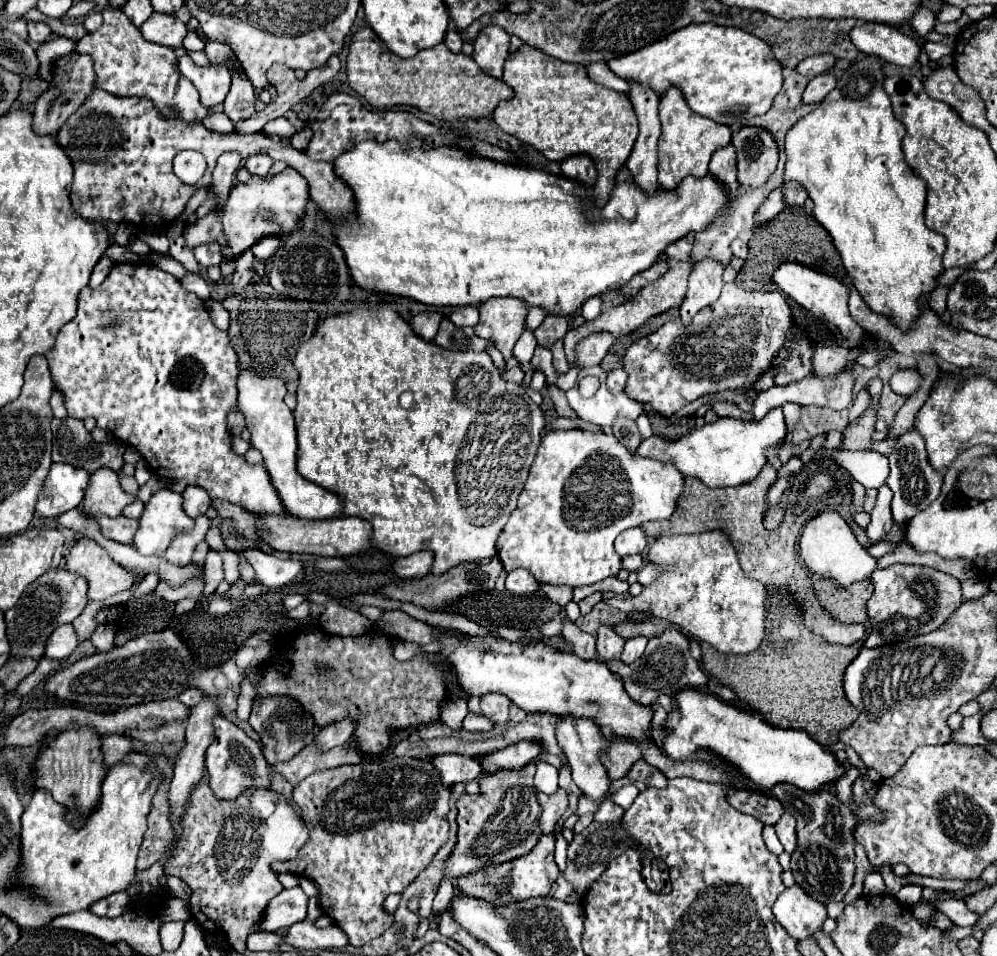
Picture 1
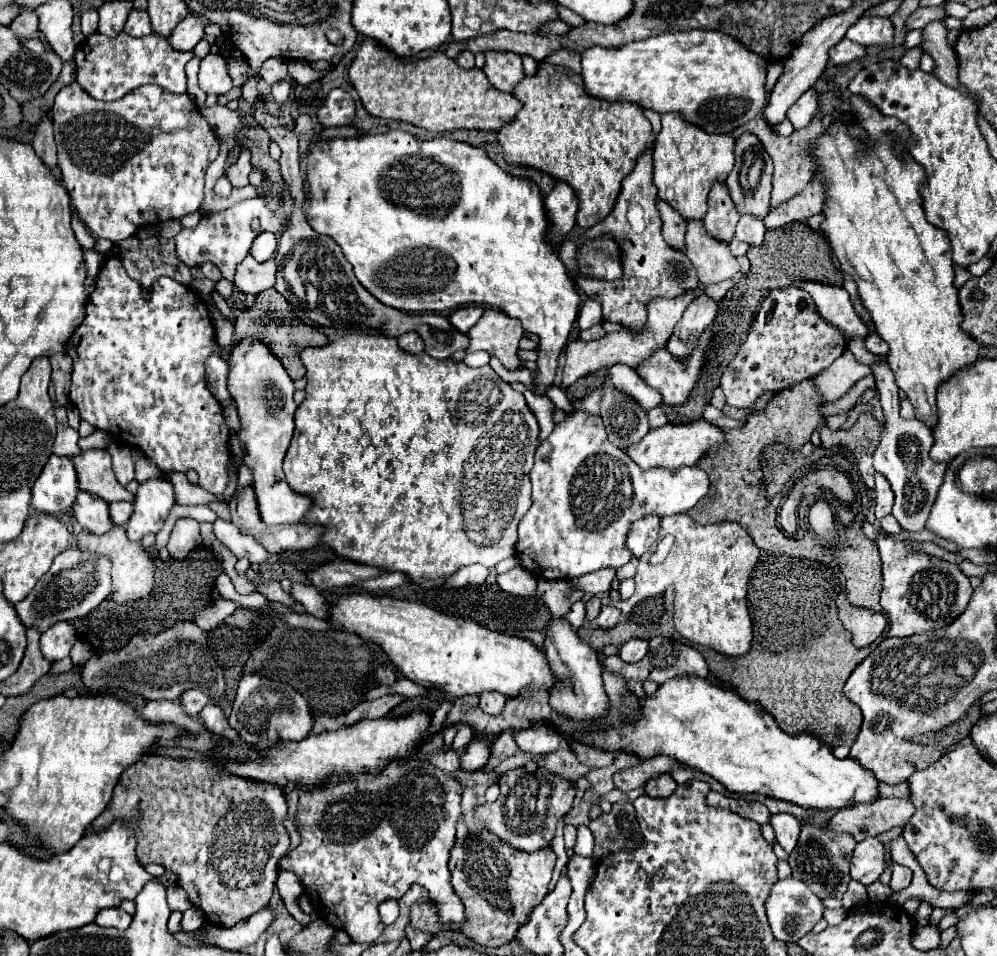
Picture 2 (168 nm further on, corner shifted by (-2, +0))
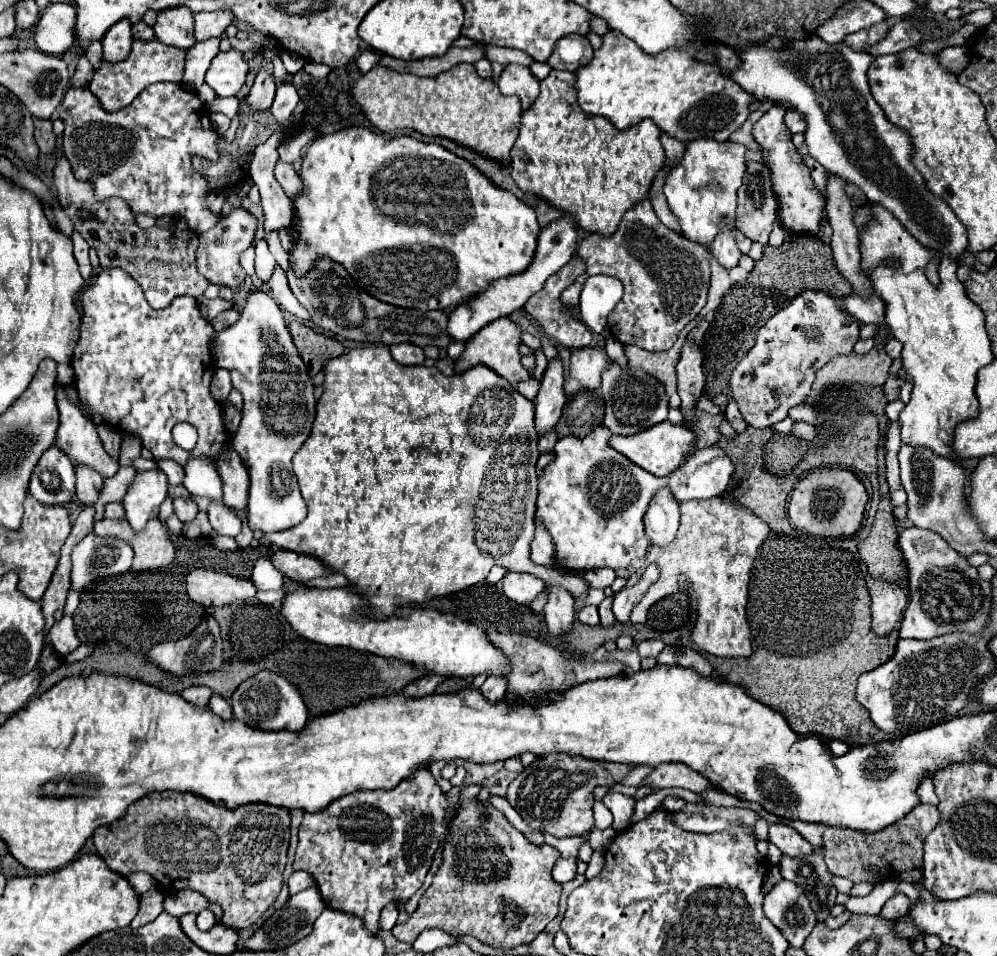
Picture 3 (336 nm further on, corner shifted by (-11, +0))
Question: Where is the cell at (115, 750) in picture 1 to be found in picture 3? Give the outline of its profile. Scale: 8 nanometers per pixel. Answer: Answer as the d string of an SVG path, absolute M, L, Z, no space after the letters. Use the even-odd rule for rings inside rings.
M153 792L133 802L117 822L97 828L93 832L93 844L107 866L121 876L141 870L151 874L159 888L197 890L223 908L223 924L247 928L261 918L281 890L281 874L289 846L289 812L267 804L247 804L229 810L189 792Z

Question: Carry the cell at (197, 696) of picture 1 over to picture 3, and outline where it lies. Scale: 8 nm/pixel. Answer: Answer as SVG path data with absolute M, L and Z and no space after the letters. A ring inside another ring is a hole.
M189 686L181 692L181 696L191 702L191 704L197 704L197 706L207 706L209 698L211 698L211 690L207 686Z

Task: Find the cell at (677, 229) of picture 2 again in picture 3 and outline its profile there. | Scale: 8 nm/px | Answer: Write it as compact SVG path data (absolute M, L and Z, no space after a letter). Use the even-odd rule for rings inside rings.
M663 168L663 170L655 176L655 180L653 180L653 184L651 184L649 200L651 200L651 204L653 204L653 210L655 210L657 218L659 218L667 228L671 228L671 230L675 230L675 232L681 232L681 230L679 230L679 224L677 224L677 218L671 216L671 210L669 210L667 200L665 200L665 196L663 196L665 178L667 178L667 170Z

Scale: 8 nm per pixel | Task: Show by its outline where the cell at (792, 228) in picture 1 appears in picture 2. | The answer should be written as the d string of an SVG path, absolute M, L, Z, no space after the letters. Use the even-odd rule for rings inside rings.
M792 222L782 228L768 230L764 236L764 242L760 246L750 246L746 256L750 260L750 272L744 278L740 278L738 286L732 288L718 304L718 314L712 328L712 348L702 368L702 378L696 384L690 400L684 406L676 406L676 408L660 404L670 424L684 424L684 422L702 418L702 412L710 404L712 392L720 382L724 366L734 358L734 352L738 352L738 344L746 340L746 332L750 330L750 324L754 322L754 316L758 314L758 308L770 290L786 288L800 280L818 280L818 282L836 284L836 286L844 284L842 272L834 266L830 258L830 246L826 238L804 222Z

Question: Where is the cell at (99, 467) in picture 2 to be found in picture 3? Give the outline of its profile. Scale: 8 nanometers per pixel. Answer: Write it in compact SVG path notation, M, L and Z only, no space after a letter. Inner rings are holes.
M57 386L57 408L59 408L59 430L57 430L57 440L55 446L61 448L73 462L79 464L87 464L91 468L95 468L103 478L111 478L117 474L119 464L111 460L111 456L103 450L103 444L99 440L99 434L95 430L93 420L75 404L71 404L71 400L67 398L67 394L63 392L63 386Z

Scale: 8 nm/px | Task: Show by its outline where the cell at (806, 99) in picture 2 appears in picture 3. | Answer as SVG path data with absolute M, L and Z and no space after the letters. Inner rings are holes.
M791 110L791 112L787 112L785 114L785 126L789 128L789 132L791 134L797 134L797 132L803 132L805 130L805 118L799 114L799 112L795 112L795 110Z

